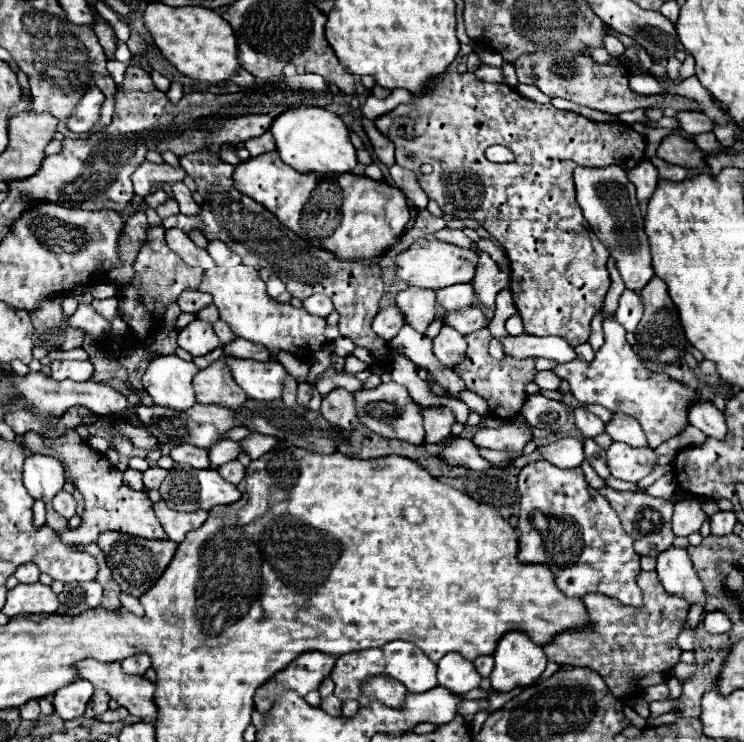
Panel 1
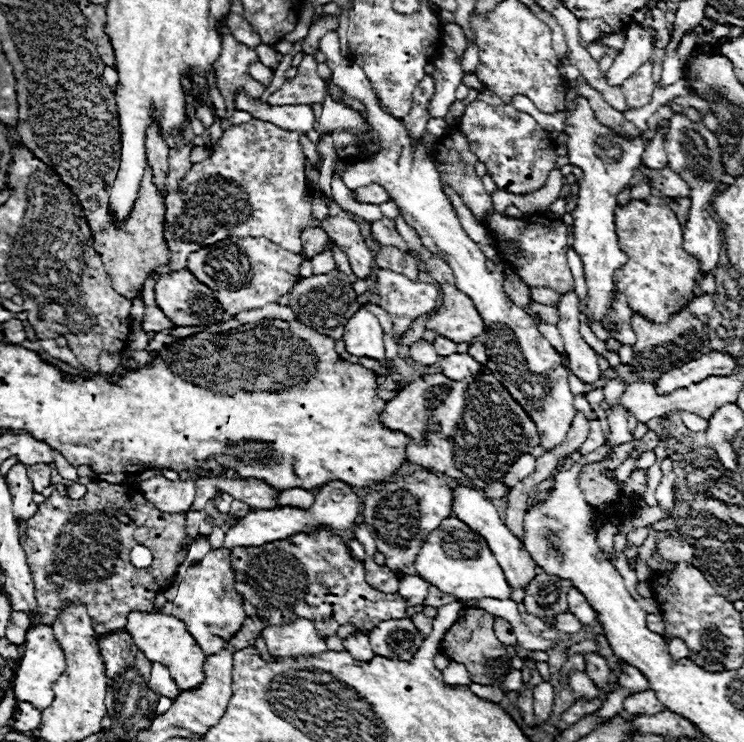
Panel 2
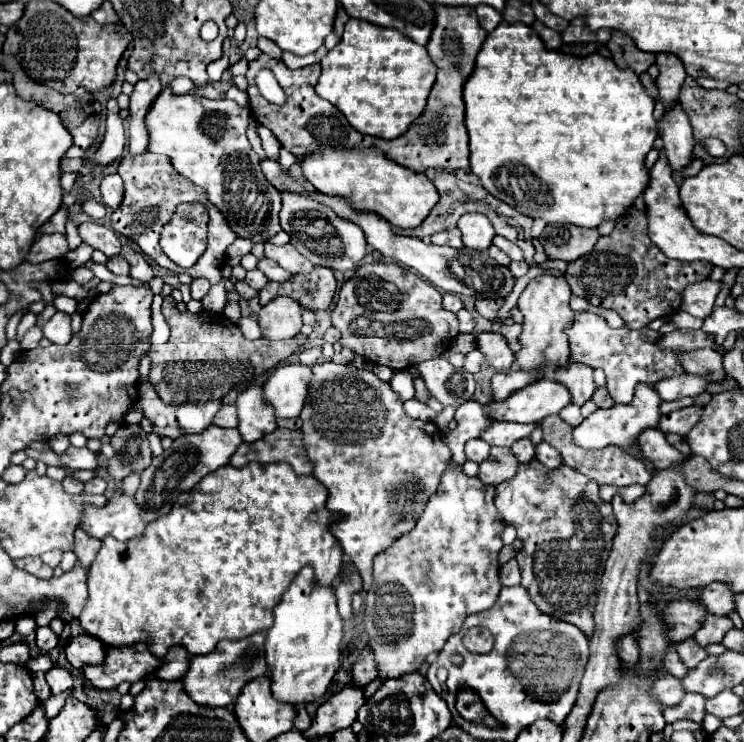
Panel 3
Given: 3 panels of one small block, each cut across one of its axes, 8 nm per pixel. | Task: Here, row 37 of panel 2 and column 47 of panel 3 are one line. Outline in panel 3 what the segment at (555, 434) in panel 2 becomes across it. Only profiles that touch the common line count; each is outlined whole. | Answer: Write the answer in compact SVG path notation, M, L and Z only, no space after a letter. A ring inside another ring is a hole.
M56 312L50 318L50 322L42 328L42 332L54 344L68 344L68 340L72 338L72 332L70 332L70 314Z

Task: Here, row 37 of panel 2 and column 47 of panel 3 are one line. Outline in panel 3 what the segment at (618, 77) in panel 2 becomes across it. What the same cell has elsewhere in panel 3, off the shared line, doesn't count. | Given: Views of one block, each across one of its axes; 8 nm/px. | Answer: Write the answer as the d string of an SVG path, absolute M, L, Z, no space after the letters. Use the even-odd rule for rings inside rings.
M50 626L38 628L38 630L36 630L36 644L38 644L40 650L48 652L48 650L52 650L52 648L58 644L58 636L50 630Z

